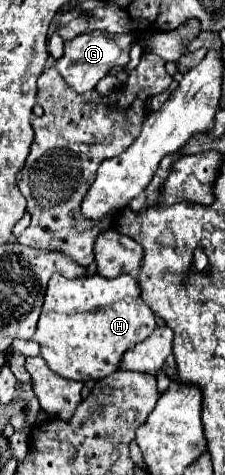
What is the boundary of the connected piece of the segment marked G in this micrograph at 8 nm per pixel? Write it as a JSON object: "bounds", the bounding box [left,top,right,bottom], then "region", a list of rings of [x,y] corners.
{"bounds":[57,31,135,93],"region":[[[103,31],[81,33],[81,37],[75,37],[65,43],[63,57],[57,59],[57,71],[67,81],[67,85],[75,89],[75,93],[87,93],[95,89],[99,79],[105,77],[113,67],[125,67],[129,63],[129,49],[133,39],[135,37],[129,33],[123,35],[111,35]]]}

